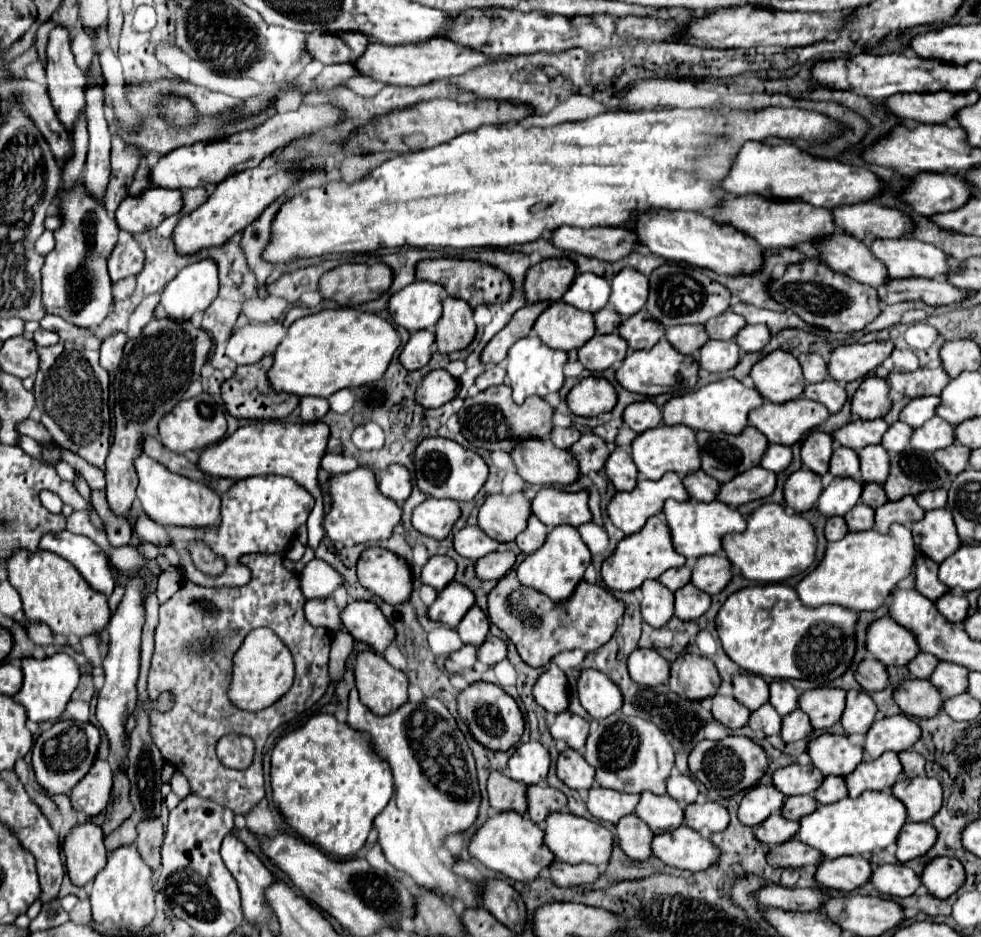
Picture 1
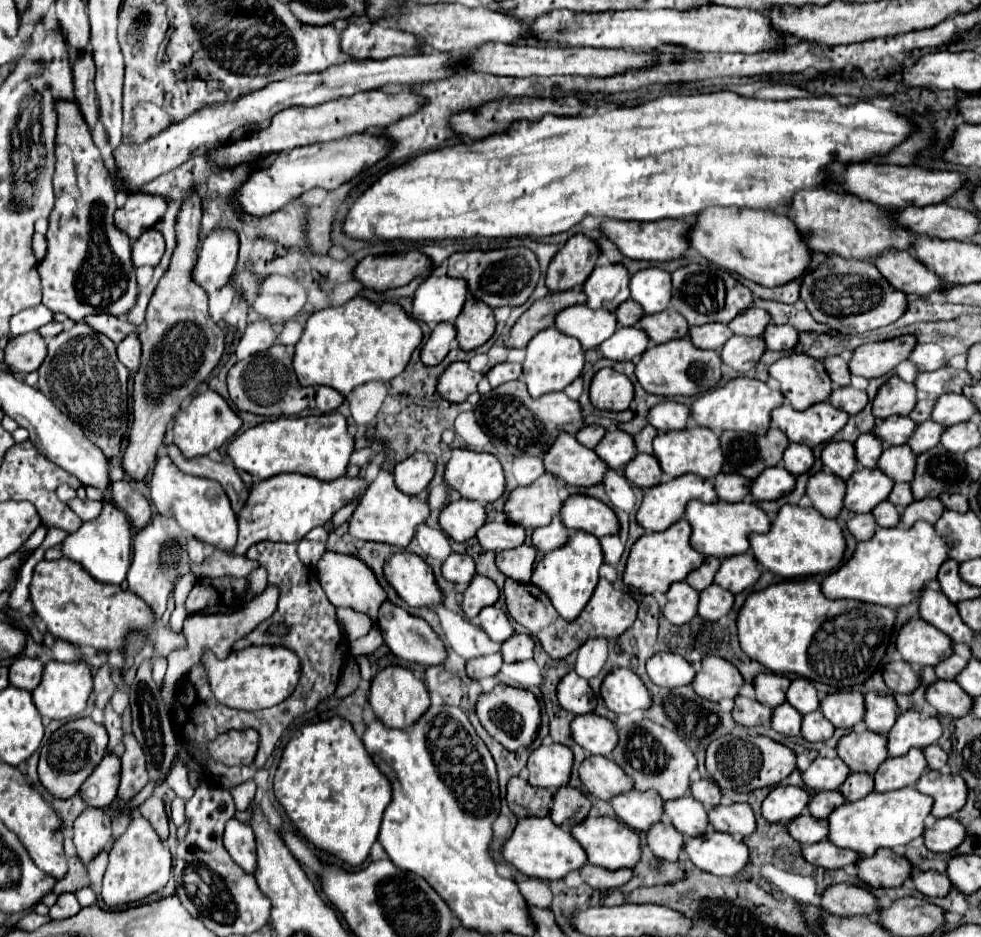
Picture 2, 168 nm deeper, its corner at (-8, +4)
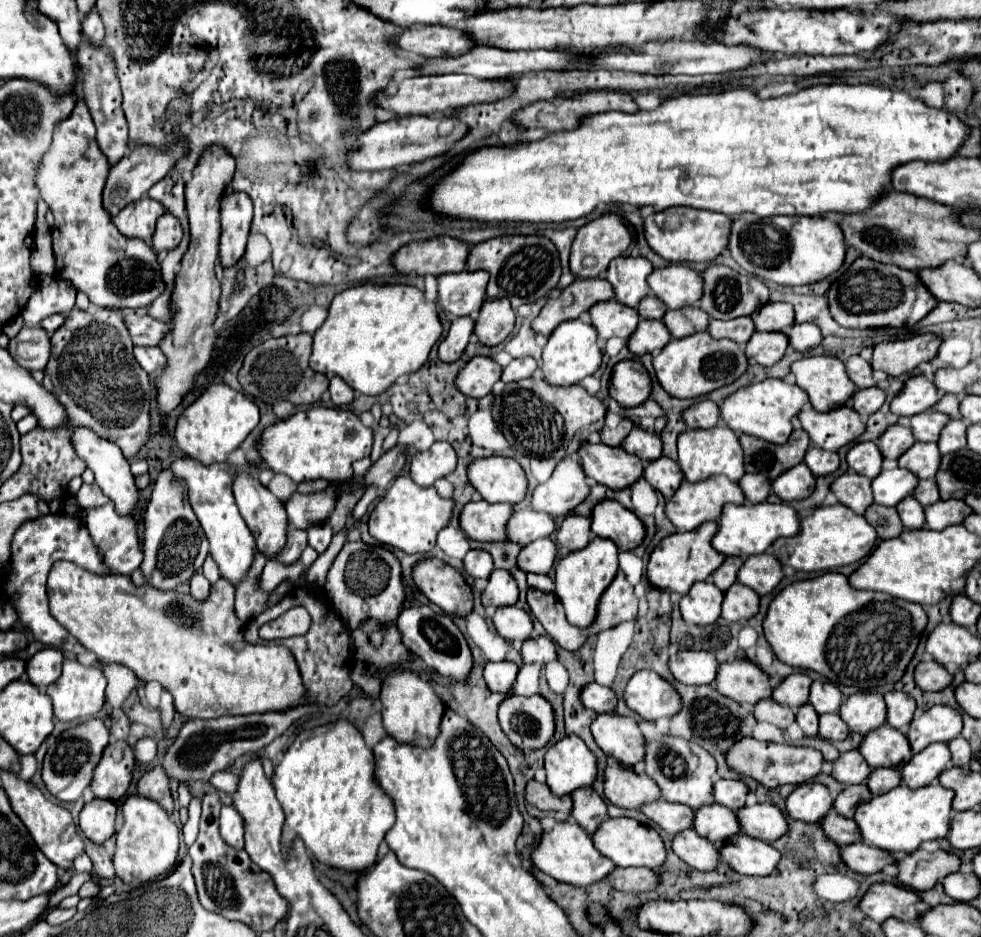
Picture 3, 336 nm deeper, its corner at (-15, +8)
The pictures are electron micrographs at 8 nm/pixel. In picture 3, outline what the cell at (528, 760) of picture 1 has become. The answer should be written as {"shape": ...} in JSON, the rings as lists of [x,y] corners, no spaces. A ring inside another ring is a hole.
{"shape":[[[566,736],[546,752],[548,786],[556,796],[572,794],[578,788],[592,786],[598,778],[596,756],[578,736]]]}

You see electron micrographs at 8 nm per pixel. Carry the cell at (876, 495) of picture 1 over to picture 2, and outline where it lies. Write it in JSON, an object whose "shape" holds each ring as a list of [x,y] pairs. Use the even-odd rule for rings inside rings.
{"shape":[[[903,482],[903,484],[895,484],[887,500],[889,500],[897,510],[905,508],[905,504],[911,504],[911,502],[913,502],[913,496],[911,496],[909,484],[905,484],[905,482]]]}

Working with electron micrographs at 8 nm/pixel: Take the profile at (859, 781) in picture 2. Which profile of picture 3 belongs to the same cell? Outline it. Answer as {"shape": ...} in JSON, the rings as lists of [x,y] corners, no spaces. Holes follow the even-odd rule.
{"shape":[[[876,768],[866,784],[872,790],[872,794],[876,796],[876,794],[884,794],[884,792],[900,786],[900,782],[902,782],[902,776],[896,768]]]}

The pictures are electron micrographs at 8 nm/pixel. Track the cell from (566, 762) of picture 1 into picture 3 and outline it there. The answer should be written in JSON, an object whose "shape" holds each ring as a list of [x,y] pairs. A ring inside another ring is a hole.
{"shape":[[[616,764],[606,768],[604,794],[612,804],[620,808],[640,810],[644,804],[660,798],[660,788],[650,776],[636,774],[632,768]]]}

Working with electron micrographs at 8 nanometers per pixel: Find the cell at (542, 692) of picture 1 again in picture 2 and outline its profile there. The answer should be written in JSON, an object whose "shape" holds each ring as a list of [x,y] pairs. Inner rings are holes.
{"shape":[[[575,670],[565,674],[557,684],[557,700],[563,710],[571,714],[587,714],[595,708],[593,692],[585,678],[577,676]]]}

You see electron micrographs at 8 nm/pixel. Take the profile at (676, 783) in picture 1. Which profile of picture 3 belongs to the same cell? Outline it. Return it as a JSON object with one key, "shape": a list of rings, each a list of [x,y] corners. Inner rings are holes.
{"shape":[[[718,780],[714,784],[714,798],[718,804],[730,808],[730,810],[740,810],[746,804],[746,796],[750,794],[750,788],[744,780]]]}

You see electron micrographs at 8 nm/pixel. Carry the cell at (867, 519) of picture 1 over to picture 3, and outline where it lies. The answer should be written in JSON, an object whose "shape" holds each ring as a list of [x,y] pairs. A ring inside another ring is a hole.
{"shape":[[[916,498],[902,500],[896,508],[898,508],[898,512],[900,512],[900,518],[904,520],[906,530],[918,530],[918,528],[924,528],[924,524],[926,524],[924,506],[922,506]]]}

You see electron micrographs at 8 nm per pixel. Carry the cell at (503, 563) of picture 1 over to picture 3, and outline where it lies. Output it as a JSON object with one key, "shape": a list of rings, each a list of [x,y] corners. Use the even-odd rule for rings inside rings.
{"shape":[[[540,538],[524,546],[518,554],[518,566],[526,572],[548,574],[558,558],[558,546],[552,538]]]}

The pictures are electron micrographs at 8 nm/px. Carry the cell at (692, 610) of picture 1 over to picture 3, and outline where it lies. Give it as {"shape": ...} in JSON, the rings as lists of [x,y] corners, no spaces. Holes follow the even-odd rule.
{"shape":[[[736,582],[726,594],[724,594],[724,604],[722,604],[722,618],[728,622],[740,622],[740,620],[750,620],[756,616],[760,610],[760,596]]]}

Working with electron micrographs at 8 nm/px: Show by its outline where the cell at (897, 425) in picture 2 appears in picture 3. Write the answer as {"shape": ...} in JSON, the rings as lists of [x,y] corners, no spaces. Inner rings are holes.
{"shape":[[[928,410],[928,412],[922,412],[922,414],[914,416],[910,426],[914,430],[916,440],[920,440],[920,442],[938,442],[940,432],[942,432],[942,428],[948,422],[950,422],[948,414],[942,414],[942,412],[936,412],[936,410]]]}

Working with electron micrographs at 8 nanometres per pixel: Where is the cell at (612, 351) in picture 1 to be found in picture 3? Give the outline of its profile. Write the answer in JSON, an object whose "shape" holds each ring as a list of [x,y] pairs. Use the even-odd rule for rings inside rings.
{"shape":[[[640,320],[636,332],[628,340],[628,348],[634,356],[654,354],[670,342],[672,334],[662,320]]]}

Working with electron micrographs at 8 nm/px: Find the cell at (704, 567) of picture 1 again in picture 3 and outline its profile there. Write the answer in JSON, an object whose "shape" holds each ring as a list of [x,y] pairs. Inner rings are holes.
{"shape":[[[764,552],[758,556],[746,558],[744,568],[740,568],[738,582],[756,590],[760,596],[764,596],[764,594],[770,594],[780,584],[782,578],[784,578],[784,572],[778,558],[774,554]]]}

